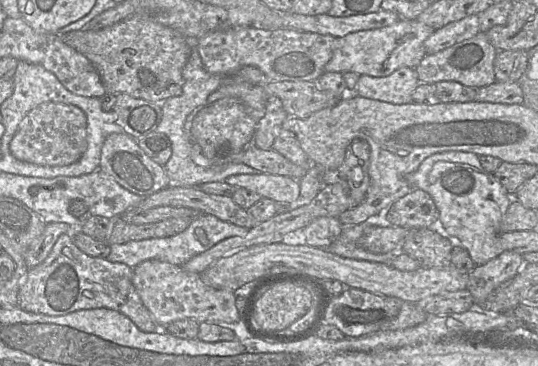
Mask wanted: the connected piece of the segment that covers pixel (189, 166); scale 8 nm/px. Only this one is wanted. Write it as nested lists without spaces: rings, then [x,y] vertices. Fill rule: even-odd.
[[[196,40],[191,41],[191,53],[182,70],[183,90],[181,95],[168,98],[161,103],[162,119],[157,131],[165,134],[172,143],[172,154],[164,169],[171,181],[171,185],[198,186],[211,181],[224,182],[231,175],[249,174],[255,169],[241,162],[232,162],[222,170],[210,170],[196,164],[192,159],[191,131],[188,134],[187,117],[198,107],[206,105],[208,96],[218,89],[224,76],[209,73],[204,67],[198,50]]]

